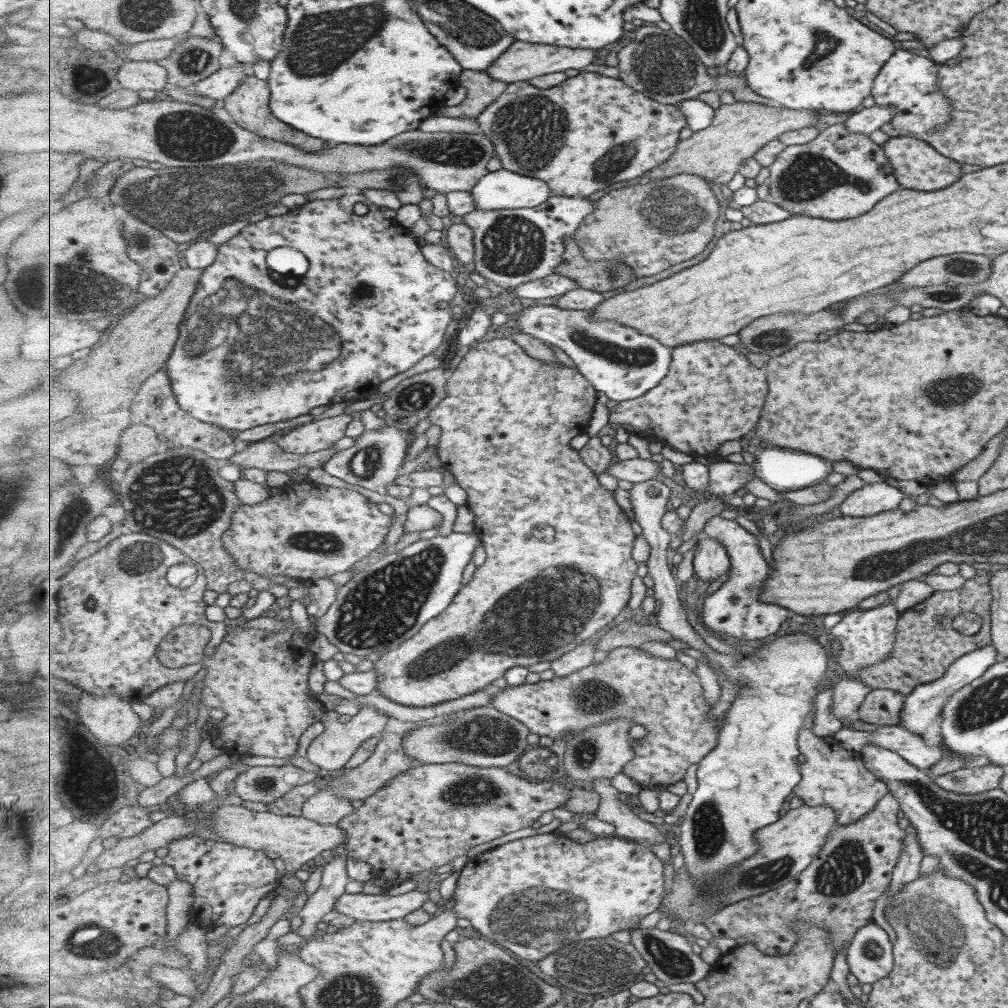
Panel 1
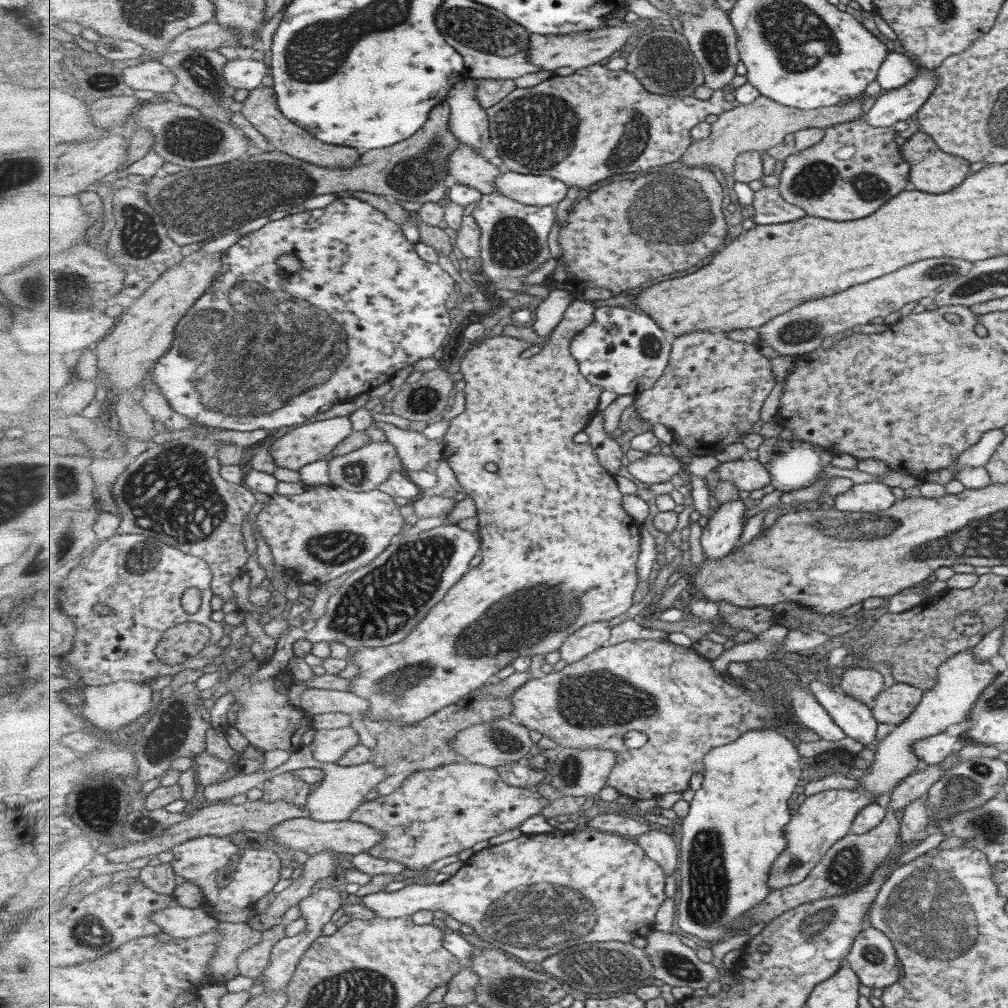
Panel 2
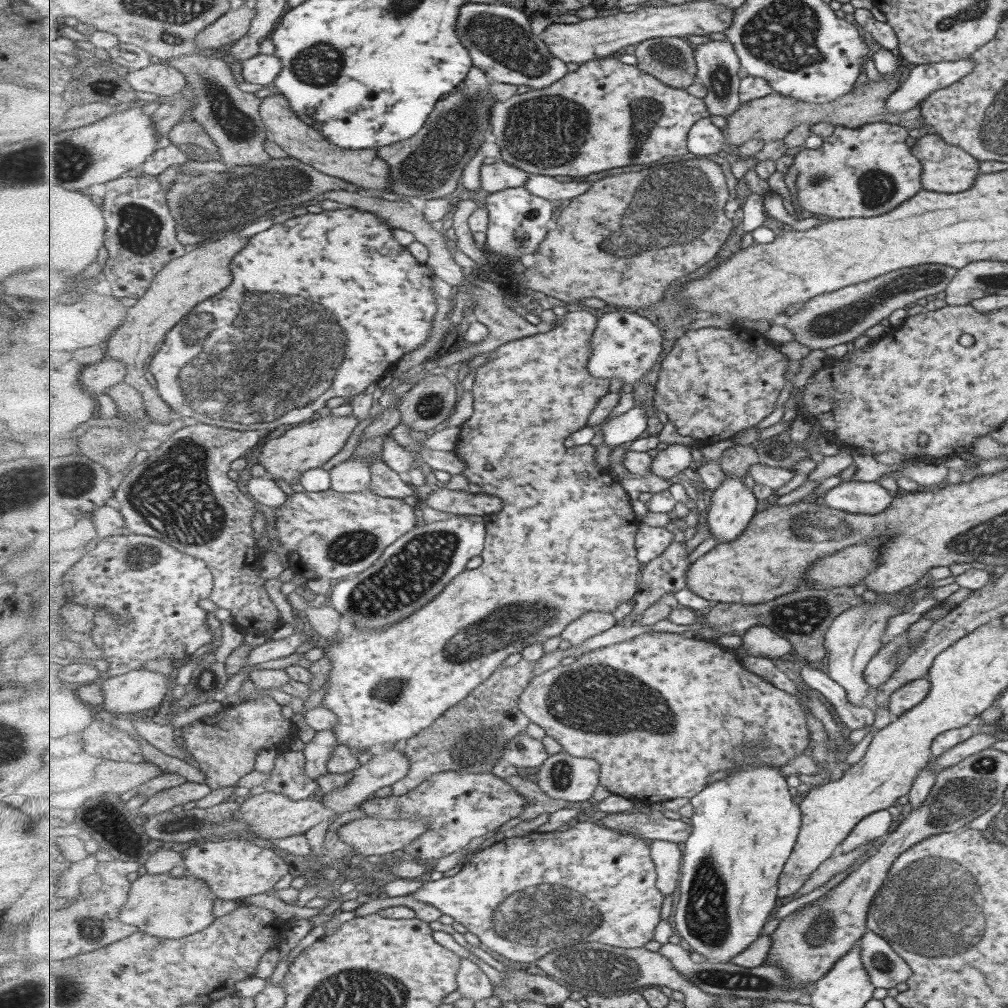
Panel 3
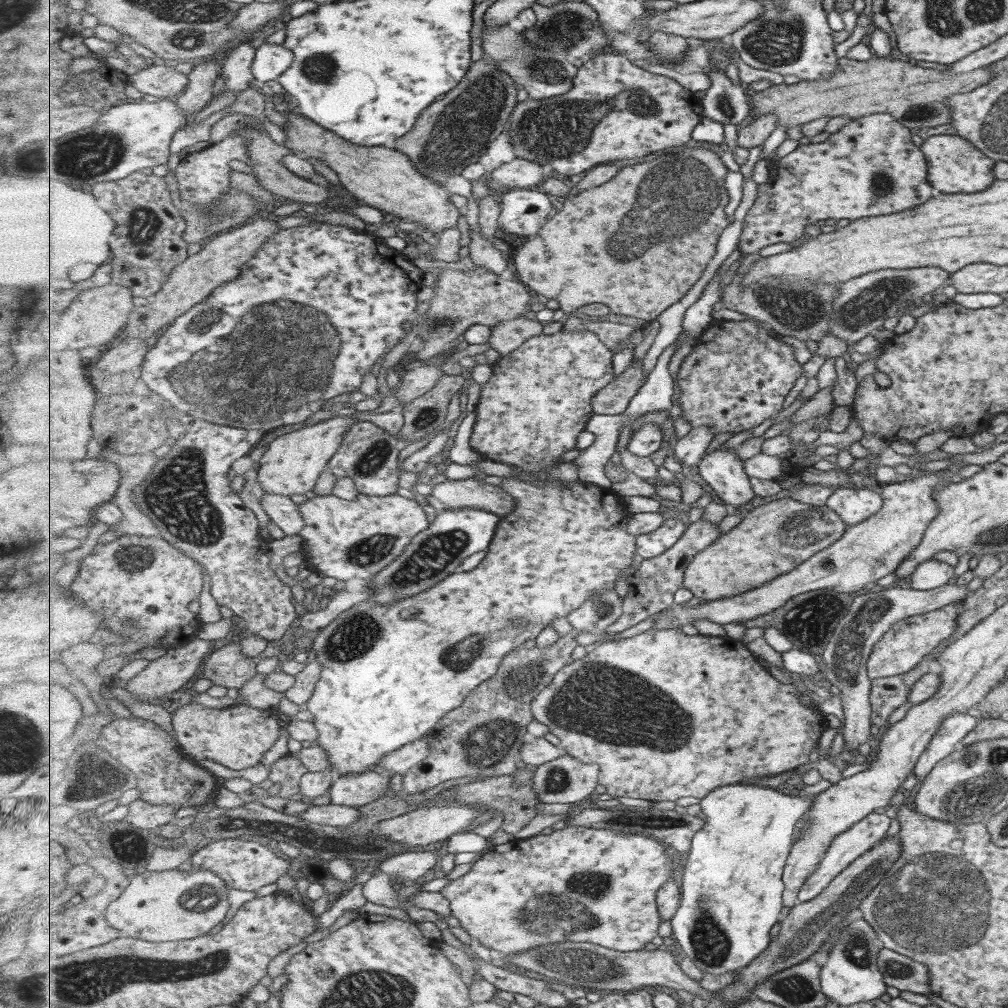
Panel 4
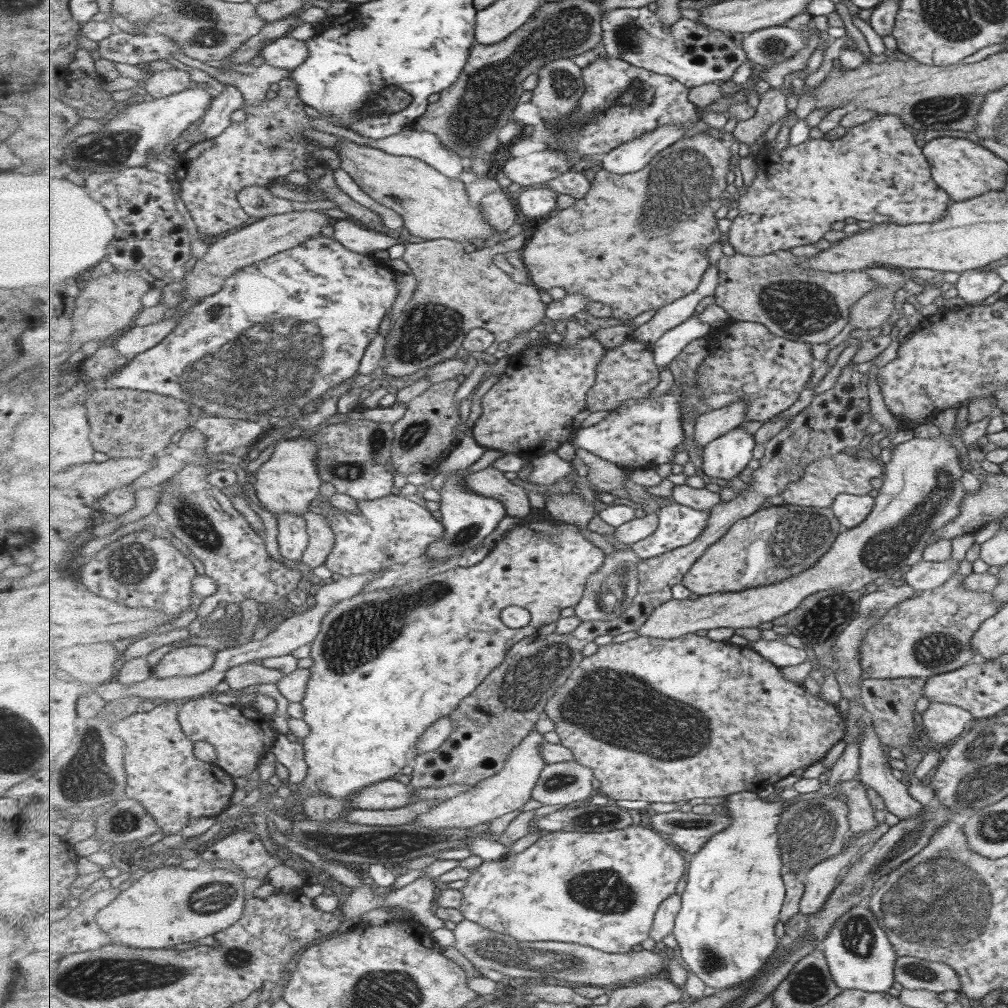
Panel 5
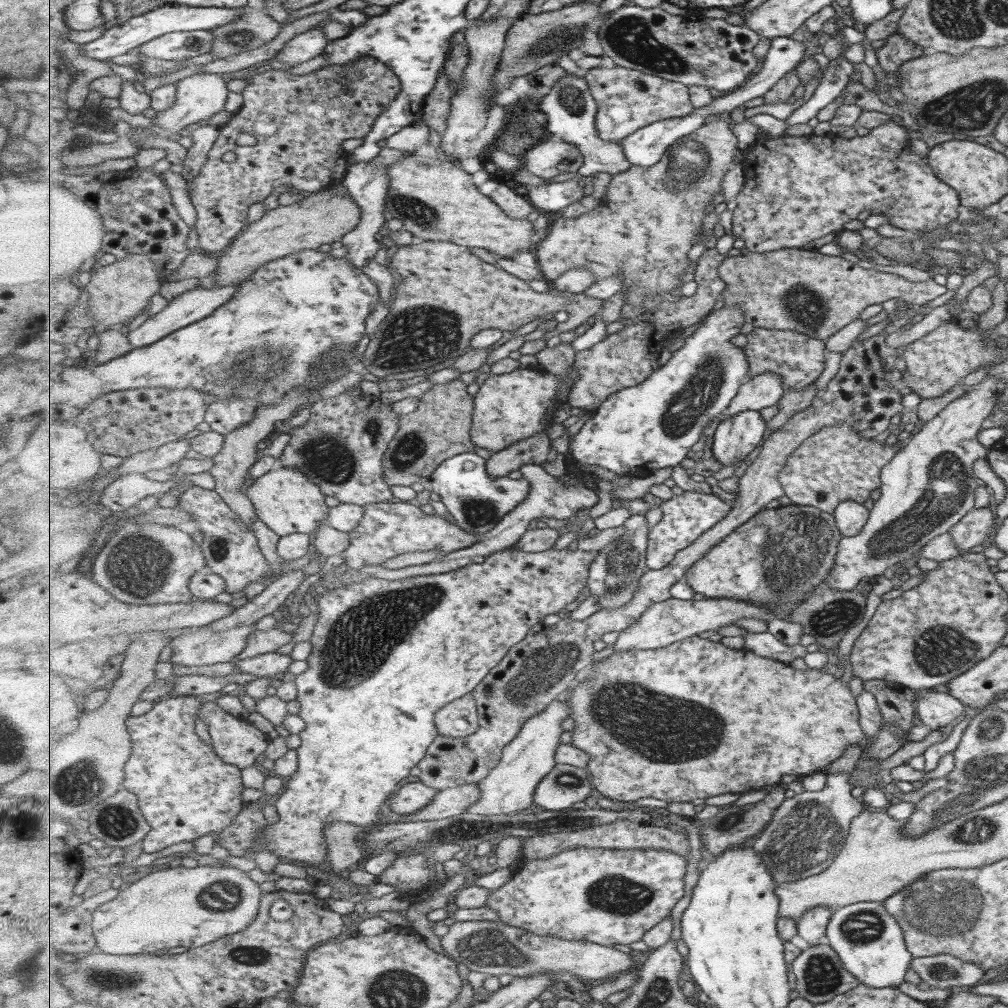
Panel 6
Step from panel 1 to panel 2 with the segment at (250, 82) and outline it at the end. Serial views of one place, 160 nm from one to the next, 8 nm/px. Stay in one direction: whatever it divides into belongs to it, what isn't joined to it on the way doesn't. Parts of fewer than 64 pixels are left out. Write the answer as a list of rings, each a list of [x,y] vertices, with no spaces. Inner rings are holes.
[[[260,87],[249,91],[248,97],[241,103],[241,112],[245,119],[273,145],[273,149],[322,167],[344,169],[353,168],[361,162],[362,150],[350,146],[327,144],[311,135],[306,129],[283,115],[278,107],[278,94],[274,88]]]

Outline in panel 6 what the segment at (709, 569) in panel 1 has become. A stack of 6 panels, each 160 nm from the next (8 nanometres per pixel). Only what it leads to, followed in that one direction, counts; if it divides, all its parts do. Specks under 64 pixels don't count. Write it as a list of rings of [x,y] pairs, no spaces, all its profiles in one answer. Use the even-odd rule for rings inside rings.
[[[746,410],[721,421],[711,442],[714,458],[724,466],[747,459],[759,442],[765,442],[765,423],[757,410]]]

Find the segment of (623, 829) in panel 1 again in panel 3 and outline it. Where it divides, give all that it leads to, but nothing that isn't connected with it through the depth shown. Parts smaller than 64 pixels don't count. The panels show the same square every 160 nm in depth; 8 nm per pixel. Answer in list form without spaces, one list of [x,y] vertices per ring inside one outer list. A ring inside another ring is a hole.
[[[654,840],[650,842],[651,856],[658,869],[658,887],[664,895],[671,895],[679,886],[682,858],[679,843],[668,840]]]

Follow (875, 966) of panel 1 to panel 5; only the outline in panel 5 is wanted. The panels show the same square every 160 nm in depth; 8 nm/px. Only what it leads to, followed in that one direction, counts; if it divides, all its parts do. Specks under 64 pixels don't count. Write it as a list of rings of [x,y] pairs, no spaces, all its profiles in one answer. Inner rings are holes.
[[[907,955],[895,957],[893,980],[907,990],[939,993],[959,988],[957,975],[949,964]]]

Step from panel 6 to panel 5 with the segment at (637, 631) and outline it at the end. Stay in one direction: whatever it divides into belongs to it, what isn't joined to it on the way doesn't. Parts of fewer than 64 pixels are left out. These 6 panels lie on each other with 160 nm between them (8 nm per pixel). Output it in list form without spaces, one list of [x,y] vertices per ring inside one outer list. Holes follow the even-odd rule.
[[[938,435],[937,437],[929,438],[917,438],[913,436],[909,436],[906,440],[901,440],[899,443],[895,443],[891,451],[891,456],[889,457],[889,461],[885,464],[882,464],[883,472],[881,478],[881,487],[878,489],[878,494],[874,497],[874,503],[871,507],[869,514],[866,516],[865,521],[858,524],[858,527],[854,527],[851,529],[844,530],[842,529],[838,536],[833,540],[833,544],[825,554],[815,562],[815,566],[811,566],[807,572],[801,572],[799,576],[793,576],[793,578],[789,580],[783,580],[783,582],[779,582],[779,584],[771,584],[771,585],[763,585],[759,587],[751,587],[749,590],[745,590],[745,592],[719,592],[716,594],[709,594],[706,596],[698,596],[688,600],[676,600],[672,599],[671,601],[659,606],[647,619],[647,622],[640,628],[639,635],[644,637],[651,638],[662,638],[662,639],[678,639],[683,635],[690,635],[694,633],[696,630],[711,630],[718,628],[751,628],[756,627],[758,624],[765,624],[765,622],[772,622],[775,618],[781,618],[781,616],[785,616],[785,614],[789,614],[789,612],[793,612],[803,604],[803,600],[810,596],[811,594],[815,594],[815,592],[819,592],[819,590],[834,590],[837,592],[856,592],[859,588],[863,588],[866,584],[873,583],[873,580],[876,578],[889,578],[893,575],[893,572],[899,573],[901,568],[904,566],[913,566],[913,564],[917,564],[917,562],[922,561],[922,552],[928,546],[933,544],[933,542],[937,542],[937,539],[933,537],[933,532],[935,530],[939,530],[939,528],[943,528],[945,523],[951,522],[955,517],[958,516],[960,511],[960,504],[963,498],[963,495],[966,493],[965,489],[963,489],[963,485],[961,485],[961,474],[963,473],[960,464],[960,455],[953,448],[953,446],[949,443],[949,439],[946,439],[943,435]]]

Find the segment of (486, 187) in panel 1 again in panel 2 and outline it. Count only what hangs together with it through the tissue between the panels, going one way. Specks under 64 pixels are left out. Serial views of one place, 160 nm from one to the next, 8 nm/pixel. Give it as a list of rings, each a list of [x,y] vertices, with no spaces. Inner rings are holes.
[[[503,169],[496,181],[499,193],[531,206],[555,206],[566,197],[569,188],[552,177],[545,178],[507,169]]]

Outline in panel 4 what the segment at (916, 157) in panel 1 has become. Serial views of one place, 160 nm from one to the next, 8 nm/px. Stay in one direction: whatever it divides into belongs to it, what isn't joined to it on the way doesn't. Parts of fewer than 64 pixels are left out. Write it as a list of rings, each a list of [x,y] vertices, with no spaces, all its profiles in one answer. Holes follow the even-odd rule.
[[[933,135],[920,144],[920,151],[926,160],[927,183],[935,193],[971,194],[982,192],[995,180],[992,173],[994,160],[987,158],[968,140],[957,135]]]

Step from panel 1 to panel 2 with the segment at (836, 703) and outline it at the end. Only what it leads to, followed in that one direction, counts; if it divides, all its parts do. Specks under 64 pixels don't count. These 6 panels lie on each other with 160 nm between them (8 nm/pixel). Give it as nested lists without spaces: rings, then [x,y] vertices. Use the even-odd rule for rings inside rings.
[[[852,668],[841,674],[837,690],[869,705],[874,696],[884,689],[883,682],[881,674],[872,669]]]

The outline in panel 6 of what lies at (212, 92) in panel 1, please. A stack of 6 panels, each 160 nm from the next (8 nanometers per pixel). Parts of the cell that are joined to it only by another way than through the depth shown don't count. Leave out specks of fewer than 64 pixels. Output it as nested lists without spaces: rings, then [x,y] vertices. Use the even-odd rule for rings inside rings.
[[[320,27],[311,28],[287,41],[275,60],[291,67],[308,62],[324,54],[329,41]]]

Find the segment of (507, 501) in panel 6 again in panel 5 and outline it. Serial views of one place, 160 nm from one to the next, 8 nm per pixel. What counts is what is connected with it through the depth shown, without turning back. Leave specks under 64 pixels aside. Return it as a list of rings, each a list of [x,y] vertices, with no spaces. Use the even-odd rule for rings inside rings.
[[[470,428],[439,463],[441,472],[467,470],[479,460],[482,449],[483,446],[478,443],[474,431]],[[555,451],[535,457],[532,460],[533,470],[528,476],[531,483],[539,485],[552,485],[559,482],[561,478],[575,472],[575,464],[569,460],[559,460]],[[471,474],[457,475],[447,478],[438,492],[441,494],[440,512],[442,513],[442,522],[446,526],[446,535],[431,548],[427,550],[425,559],[429,561],[449,561],[451,558],[459,558],[463,552],[476,549],[493,532],[497,531],[499,523],[507,517],[506,505],[502,500],[497,500],[491,496],[481,496],[477,492],[471,492],[466,488],[466,480]]]

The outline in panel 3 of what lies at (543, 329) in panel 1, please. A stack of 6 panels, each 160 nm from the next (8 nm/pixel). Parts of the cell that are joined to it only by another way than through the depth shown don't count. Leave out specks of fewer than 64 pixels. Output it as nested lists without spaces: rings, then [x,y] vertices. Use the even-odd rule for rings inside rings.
[[[634,310],[607,312],[598,318],[598,330],[591,340],[590,347],[594,354],[590,358],[590,372],[610,382],[619,378],[625,384],[635,384],[659,362],[659,356],[663,354],[663,341],[666,338],[661,334],[659,326],[645,316],[639,316]]]

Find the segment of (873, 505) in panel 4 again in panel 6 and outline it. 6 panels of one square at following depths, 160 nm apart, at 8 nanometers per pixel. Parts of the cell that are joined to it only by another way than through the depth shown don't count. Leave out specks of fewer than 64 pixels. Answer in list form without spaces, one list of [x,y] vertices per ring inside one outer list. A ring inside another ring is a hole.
[[[846,500],[834,508],[832,515],[840,536],[847,538],[857,536],[862,531],[869,518],[869,511],[854,500]]]

